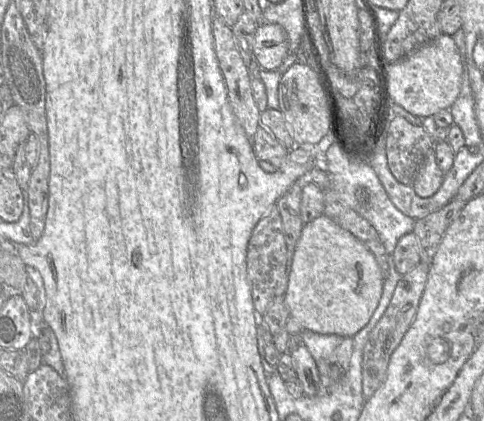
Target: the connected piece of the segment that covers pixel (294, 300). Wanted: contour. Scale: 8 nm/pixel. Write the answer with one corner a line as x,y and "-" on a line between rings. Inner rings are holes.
321,215
313,221
304,224
301,236
295,247
291,269
288,274
288,285
284,293
284,300
289,309
290,317
298,320
298,322
305,330
310,330
319,334
336,334
342,336
343,338
353,337
369,322
381,298
384,281
385,277
372,252
352,233
343,229
331,218
325,215

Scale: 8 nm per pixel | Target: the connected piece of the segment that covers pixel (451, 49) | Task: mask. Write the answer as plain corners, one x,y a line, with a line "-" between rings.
440,34
430,42
389,65
389,97
409,113
428,117
449,110
457,99
462,83
462,56
450,35

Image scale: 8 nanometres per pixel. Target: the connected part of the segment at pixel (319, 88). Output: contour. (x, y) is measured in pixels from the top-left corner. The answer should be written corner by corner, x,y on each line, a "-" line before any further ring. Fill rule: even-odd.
296,62
283,73
278,85
279,110
283,113
290,134
298,144
318,144
329,132
336,130
334,116
329,106
325,90
320,82
315,68
301,62

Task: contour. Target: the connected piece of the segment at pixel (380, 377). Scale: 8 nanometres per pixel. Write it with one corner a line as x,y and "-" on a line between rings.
420,262
410,272
401,276
387,309
368,335
362,358
362,393
365,399
369,399
385,380
390,357
400,344
417,313
426,285
428,270
429,266

